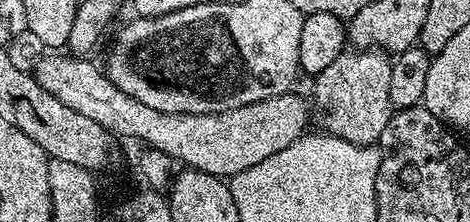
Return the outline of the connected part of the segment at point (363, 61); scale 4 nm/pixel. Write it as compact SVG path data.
M374 48L343 51L312 81L313 96L318 106L327 111L322 127L339 139L358 146L376 145L393 113L389 100L391 71L391 61L384 51Z

